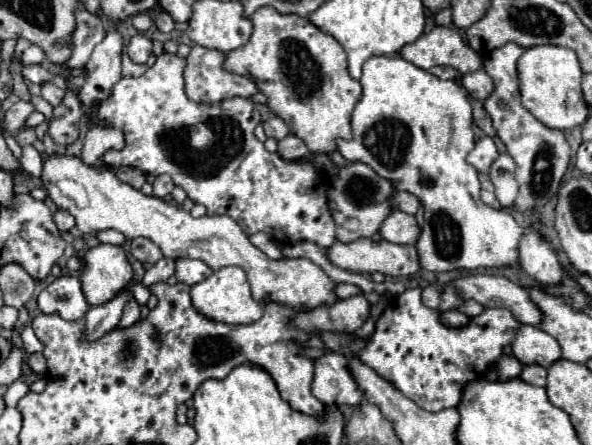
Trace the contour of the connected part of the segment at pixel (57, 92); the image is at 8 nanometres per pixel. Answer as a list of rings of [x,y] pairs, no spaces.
[[[45,83],[45,85],[41,85],[41,95],[45,101],[49,101],[53,107],[57,107],[63,101],[65,91],[61,87],[55,87],[53,83]]]

